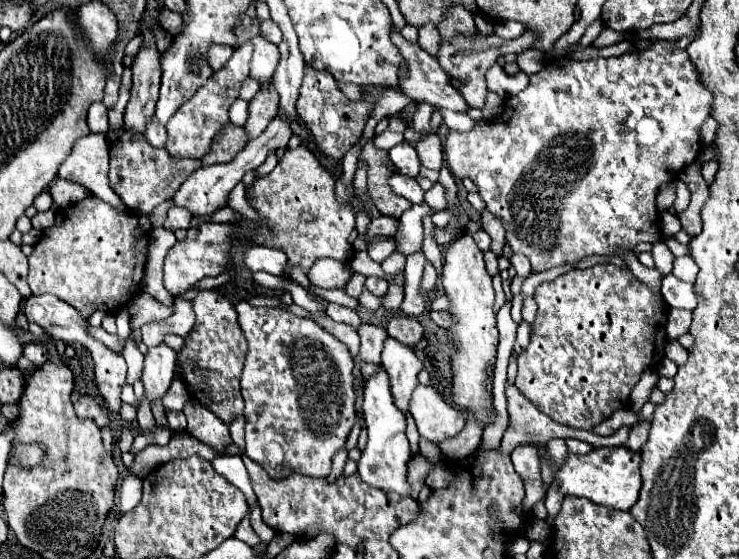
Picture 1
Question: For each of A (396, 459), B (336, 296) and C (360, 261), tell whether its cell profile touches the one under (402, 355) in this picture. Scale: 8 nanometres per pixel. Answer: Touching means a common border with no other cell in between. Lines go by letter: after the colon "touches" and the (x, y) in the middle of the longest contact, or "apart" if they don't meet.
A: touches (391, 390)
B: apart
C: apart

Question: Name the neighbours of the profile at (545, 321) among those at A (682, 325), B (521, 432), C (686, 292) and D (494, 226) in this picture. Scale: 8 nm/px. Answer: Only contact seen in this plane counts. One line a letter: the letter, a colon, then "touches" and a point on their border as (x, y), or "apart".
A: touches (666, 323)
B: touches (546, 413)
C: touches (665, 300)
D: apart

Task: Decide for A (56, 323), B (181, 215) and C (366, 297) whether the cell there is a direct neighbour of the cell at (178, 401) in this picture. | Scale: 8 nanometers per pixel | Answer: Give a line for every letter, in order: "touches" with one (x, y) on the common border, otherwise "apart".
A: apart
B: apart
C: apart

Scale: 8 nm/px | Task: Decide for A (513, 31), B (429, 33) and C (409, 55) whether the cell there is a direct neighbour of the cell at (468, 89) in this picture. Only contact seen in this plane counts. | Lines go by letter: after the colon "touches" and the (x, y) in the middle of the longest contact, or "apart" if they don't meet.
A: touches (509, 39)
B: touches (438, 47)
C: touches (441, 68)

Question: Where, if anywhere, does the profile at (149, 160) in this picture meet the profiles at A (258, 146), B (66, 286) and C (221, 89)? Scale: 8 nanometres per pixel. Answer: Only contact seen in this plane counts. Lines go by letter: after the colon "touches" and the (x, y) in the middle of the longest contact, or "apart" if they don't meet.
A: touches (184, 181)
B: touches (131, 211)
C: touches (181, 156)

